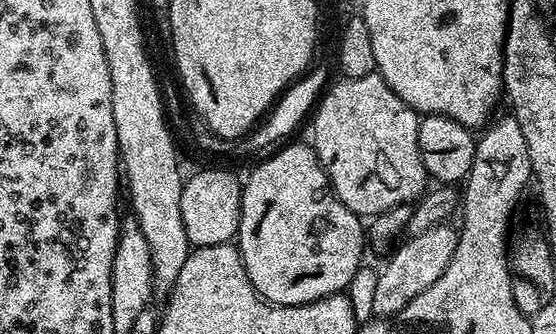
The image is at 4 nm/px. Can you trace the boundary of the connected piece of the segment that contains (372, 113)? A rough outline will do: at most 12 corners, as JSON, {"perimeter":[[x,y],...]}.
{"perimeter":[[373,71],[329,84],[310,144],[361,218],[425,192],[420,117]]}

